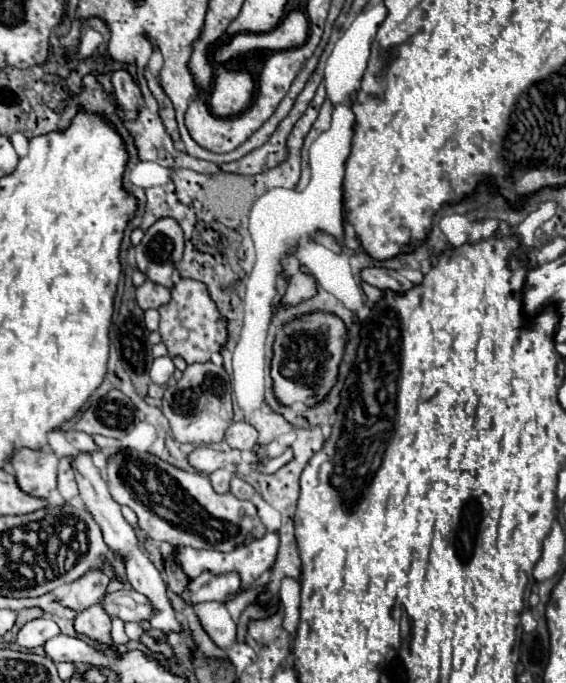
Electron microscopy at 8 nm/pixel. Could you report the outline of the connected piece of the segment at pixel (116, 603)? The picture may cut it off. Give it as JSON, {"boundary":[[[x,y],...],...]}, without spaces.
{"boundary":[[[134,589],[110,593],[102,601],[102,605],[110,613],[110,617],[118,617],[122,621],[150,621],[152,615],[156,613],[148,597],[144,597]]]}

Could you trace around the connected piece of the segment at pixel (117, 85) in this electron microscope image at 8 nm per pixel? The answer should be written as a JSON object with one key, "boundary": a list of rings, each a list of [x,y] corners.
{"boundary":[[[116,71],[112,75],[112,85],[114,85],[114,95],[116,95],[116,103],[122,111],[132,111],[138,109],[140,105],[140,89],[138,85],[132,81],[132,77],[126,71]]]}

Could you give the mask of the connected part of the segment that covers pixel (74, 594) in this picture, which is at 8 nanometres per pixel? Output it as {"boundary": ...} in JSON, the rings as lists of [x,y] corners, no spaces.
{"boundary":[[[92,567],[80,579],[57,588],[55,594],[66,607],[72,607],[76,611],[84,611],[90,605],[100,601],[100,597],[106,591],[108,581],[110,581],[108,575],[100,567]]]}

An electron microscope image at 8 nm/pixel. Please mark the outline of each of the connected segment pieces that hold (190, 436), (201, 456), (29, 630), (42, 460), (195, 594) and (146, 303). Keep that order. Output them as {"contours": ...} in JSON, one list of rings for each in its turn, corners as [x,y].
{"contours":[[[[192,363],[184,369],[174,387],[166,387],[162,397],[162,413],[170,423],[172,435],[180,443],[218,443],[232,421],[232,385],[224,367],[206,363]]],[[[196,447],[188,455],[188,463],[202,475],[210,475],[212,471],[220,467],[234,467],[240,461],[240,451],[230,449],[230,451],[216,451],[212,447]]],[[[38,617],[38,619],[32,619],[28,621],[18,637],[16,637],[16,643],[26,647],[26,649],[32,649],[32,647],[38,647],[38,645],[44,645],[48,639],[60,635],[60,627],[56,625],[56,621],[52,619],[46,619],[46,617]]],[[[20,449],[12,457],[12,467],[16,469],[16,481],[32,497],[46,499],[56,489],[58,459],[52,451],[32,451]]],[[[202,571],[198,577],[190,579],[180,593],[180,597],[190,603],[204,603],[204,601],[218,601],[224,603],[230,595],[242,593],[242,581],[238,573],[228,575],[214,575],[210,571]]],[[[144,281],[136,287],[136,301],[142,309],[158,309],[170,301],[170,289],[152,281]]]]}

